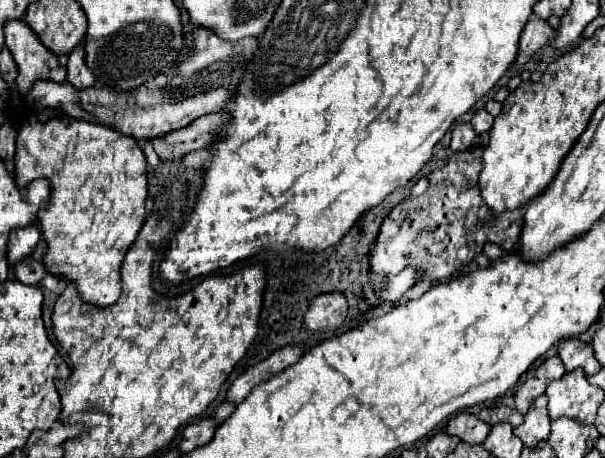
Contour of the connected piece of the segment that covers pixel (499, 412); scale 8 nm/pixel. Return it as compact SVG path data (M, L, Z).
M505 398L505 404L497 404L491 408L483 408L479 412L479 418L487 424L497 424L497 422L509 422L511 426L519 426L523 422L523 416L517 412L515 404L511 398Z

